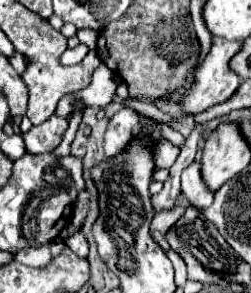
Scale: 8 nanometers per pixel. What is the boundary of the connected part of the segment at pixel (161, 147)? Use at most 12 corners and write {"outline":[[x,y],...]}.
{"outline":[[168,140],[154,144],[156,168],[170,168],[180,148]]}

